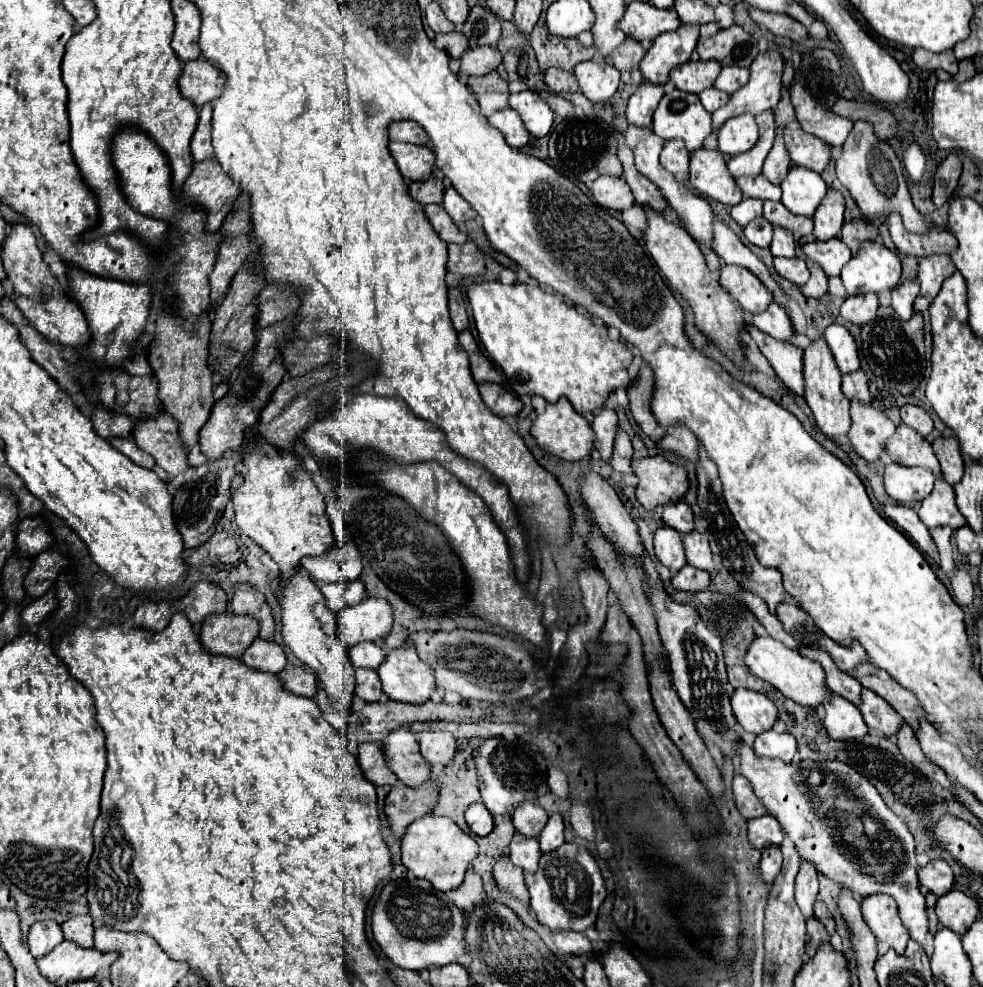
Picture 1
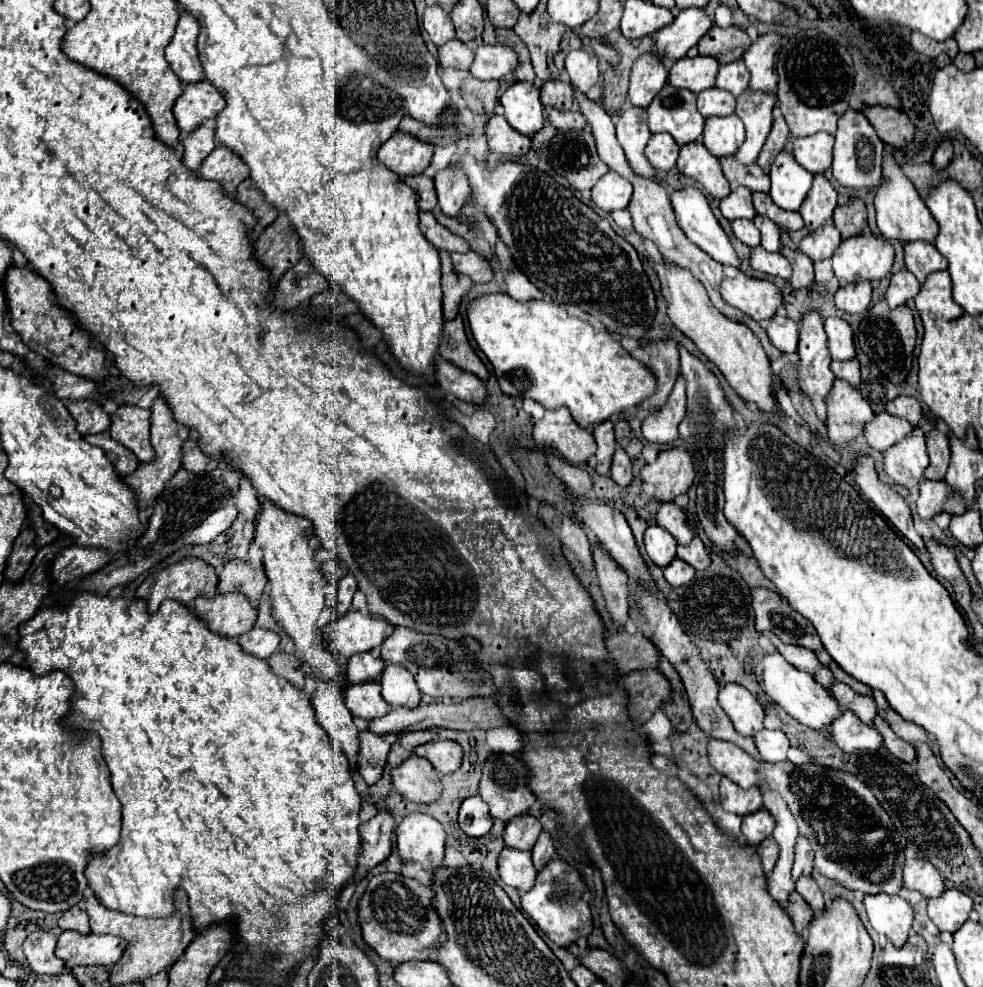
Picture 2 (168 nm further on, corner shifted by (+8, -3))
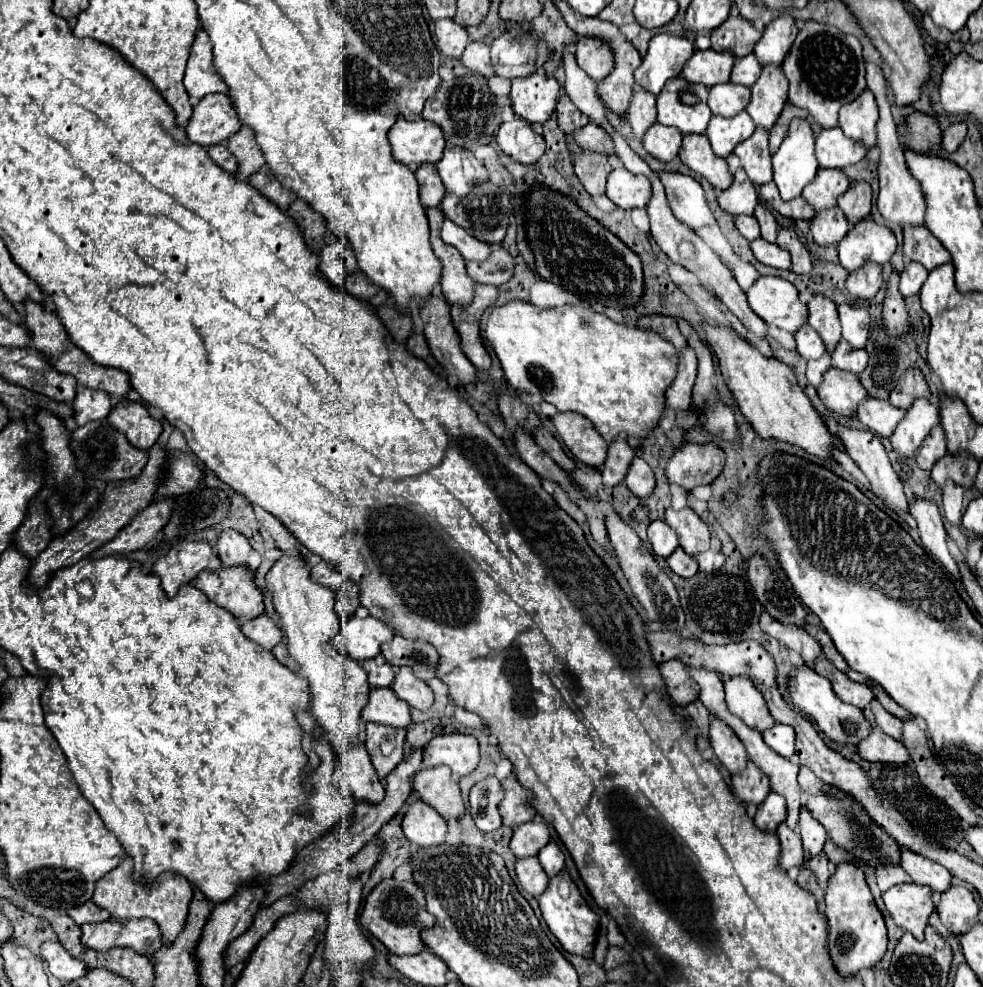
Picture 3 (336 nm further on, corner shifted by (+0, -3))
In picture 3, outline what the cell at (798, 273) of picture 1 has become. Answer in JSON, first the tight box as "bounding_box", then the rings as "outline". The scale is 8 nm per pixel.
{"bounding_box":[750,238,792,270],"outline":[[[758,238],[758,240],[750,242],[750,248],[752,248],[756,260],[766,266],[772,266],[778,270],[790,270],[790,266],[792,266],[790,254],[786,250],[778,248],[778,244],[770,244],[770,242]]]}

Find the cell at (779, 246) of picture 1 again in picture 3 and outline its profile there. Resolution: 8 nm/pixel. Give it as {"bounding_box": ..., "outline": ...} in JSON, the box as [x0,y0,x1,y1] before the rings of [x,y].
{"bounding_box":[754,204,780,244],"outline":[[[758,204],[758,206],[756,206],[754,216],[756,216],[756,218],[758,218],[758,222],[760,222],[762,238],[774,244],[774,242],[776,242],[776,238],[778,238],[780,226],[778,226],[778,222],[776,222],[776,218],[774,218],[772,210],[770,210],[770,208],[766,208],[764,204]]]}

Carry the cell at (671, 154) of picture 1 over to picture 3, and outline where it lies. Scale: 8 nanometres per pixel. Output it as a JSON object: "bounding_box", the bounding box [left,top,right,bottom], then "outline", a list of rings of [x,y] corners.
{"bounding_box":[642,124,682,162],"outline":[[[654,124],[644,140],[642,140],[644,148],[648,154],[652,154],[656,160],[660,162],[670,162],[678,156],[678,150],[682,146],[682,134],[676,128],[670,126],[662,126],[662,124]]]}

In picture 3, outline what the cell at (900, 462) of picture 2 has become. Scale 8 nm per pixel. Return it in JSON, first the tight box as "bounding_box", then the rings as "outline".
{"bounding_box":[890,400,940,458],"outline":[[[914,400],[912,408],[906,412],[906,418],[896,426],[890,436],[892,448],[904,458],[916,458],[920,444],[924,444],[928,432],[940,424],[940,414],[934,402]]]}

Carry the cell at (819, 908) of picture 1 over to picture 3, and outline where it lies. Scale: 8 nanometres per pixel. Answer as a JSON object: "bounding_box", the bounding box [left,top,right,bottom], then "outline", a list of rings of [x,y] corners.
{"bounding_box":[804,852,830,888],"outline":[[[824,852],[820,856],[814,856],[814,858],[806,860],[804,868],[808,868],[816,876],[820,888],[826,888],[826,884],[830,880],[830,868],[828,868],[828,858],[826,858]]]}

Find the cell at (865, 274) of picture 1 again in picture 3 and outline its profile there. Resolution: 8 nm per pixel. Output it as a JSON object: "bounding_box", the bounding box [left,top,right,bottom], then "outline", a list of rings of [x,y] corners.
{"bounding_box":[838,218,896,272],"outline":[[[866,218],[850,228],[846,238],[838,244],[840,264],[848,272],[862,268],[866,262],[876,262],[884,266],[890,262],[894,252],[896,236],[890,228],[876,224],[872,218]]]}

